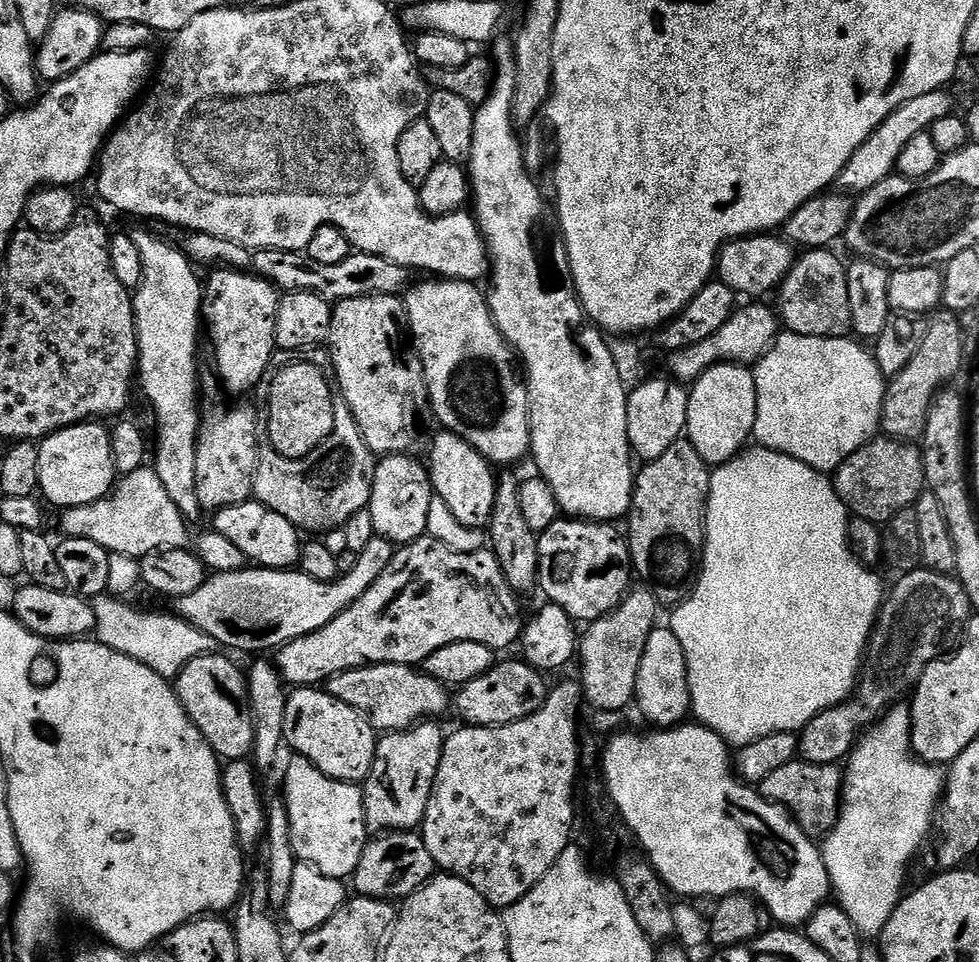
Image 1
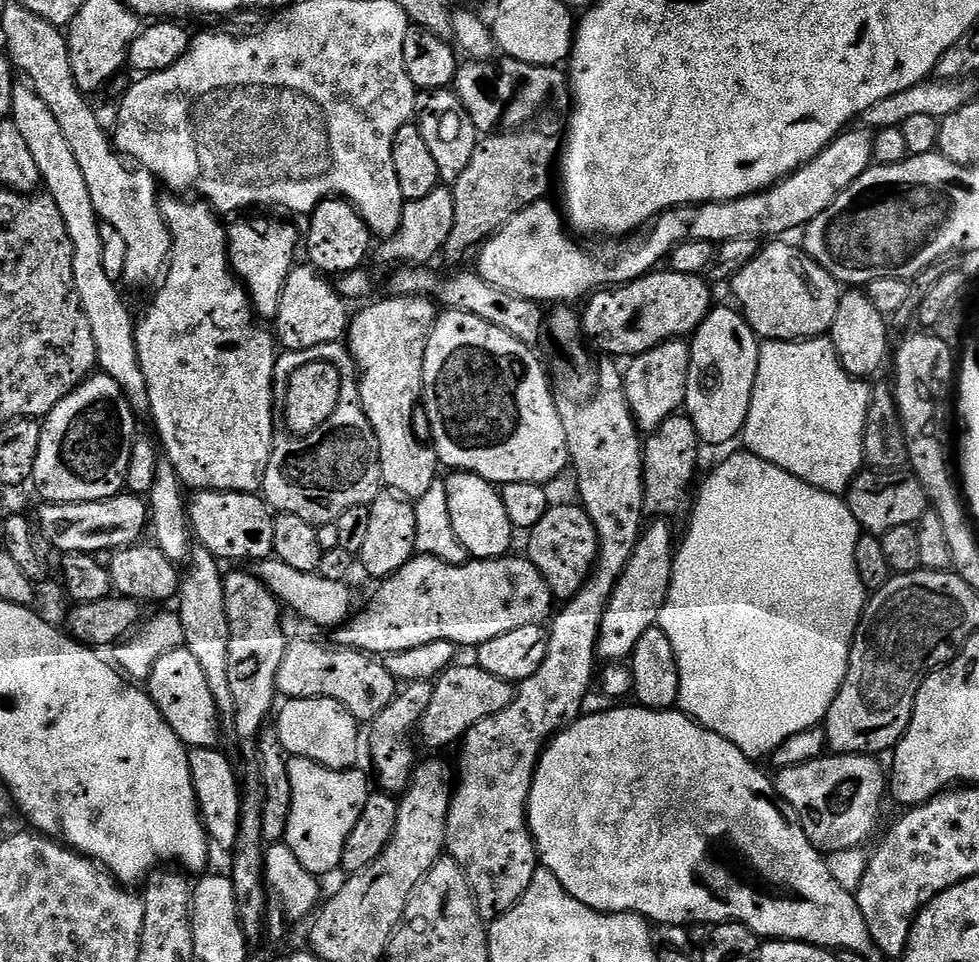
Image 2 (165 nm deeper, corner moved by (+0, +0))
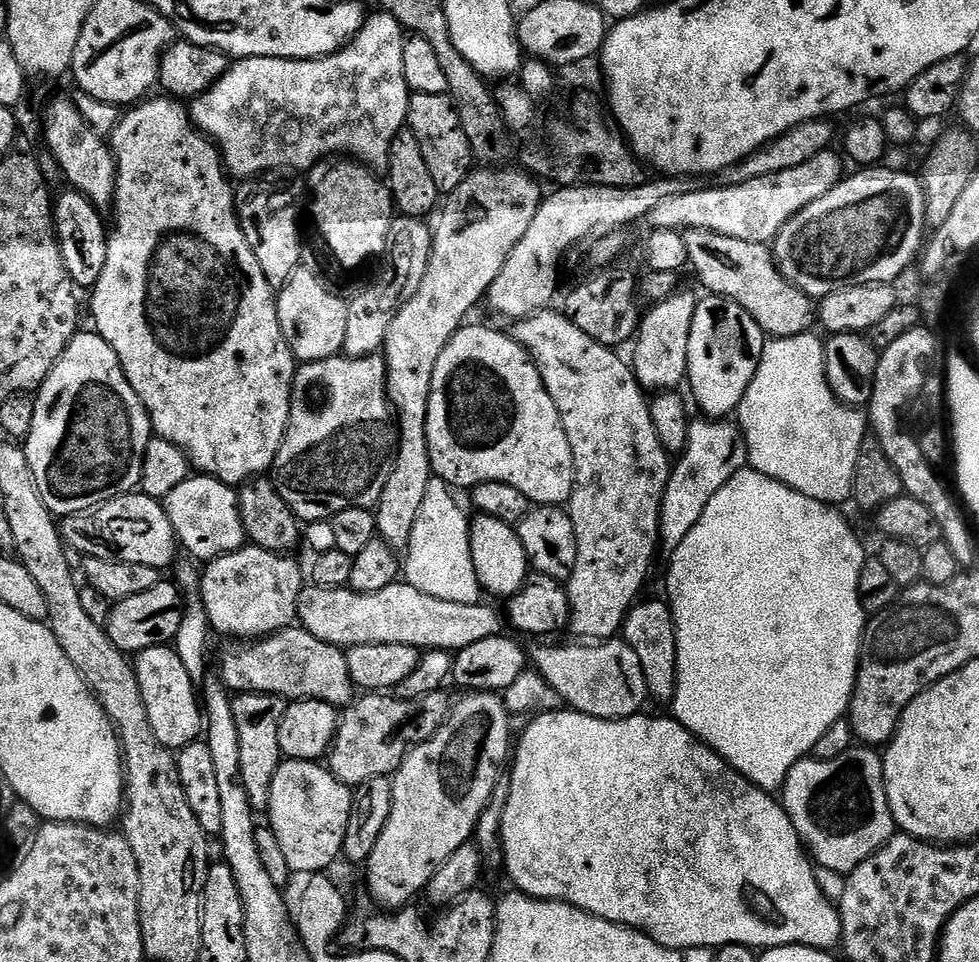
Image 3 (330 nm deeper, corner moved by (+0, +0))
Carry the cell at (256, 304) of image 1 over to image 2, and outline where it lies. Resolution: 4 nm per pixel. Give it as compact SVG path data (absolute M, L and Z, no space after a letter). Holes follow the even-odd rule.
M260 214L257 220L236 218L232 225L227 225L228 260L232 263L232 271L248 292L253 313L261 321L272 322L278 314L278 306L282 306L282 290L294 267L292 255L296 252L296 228L280 220L267 220L264 216L267 215Z

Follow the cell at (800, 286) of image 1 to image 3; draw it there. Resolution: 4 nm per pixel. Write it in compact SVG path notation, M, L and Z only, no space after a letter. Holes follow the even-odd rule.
M689 228L683 233L690 268L696 271L704 292L742 306L768 338L790 338L809 331L814 324L814 300L795 288L776 269L768 244L742 242L706 230Z

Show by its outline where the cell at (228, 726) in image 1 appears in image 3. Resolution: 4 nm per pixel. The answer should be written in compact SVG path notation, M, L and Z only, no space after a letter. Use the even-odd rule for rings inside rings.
M163 644L137 652L134 667L138 690L142 690L142 702L146 702L146 714L150 718L150 730L154 730L154 738L158 738L158 742L162 742L162 746L169 750L179 750L187 744L197 743L205 731L206 717L198 695L198 685L190 678L175 647Z

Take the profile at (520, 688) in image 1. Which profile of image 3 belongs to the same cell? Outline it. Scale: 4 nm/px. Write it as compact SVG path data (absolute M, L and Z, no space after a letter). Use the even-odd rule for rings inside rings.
M447 691L431 692L413 700L400 700L394 694L360 694L339 713L336 736L328 749L326 766L346 785L355 786L370 778L391 777L400 768L409 748L432 737L448 719Z

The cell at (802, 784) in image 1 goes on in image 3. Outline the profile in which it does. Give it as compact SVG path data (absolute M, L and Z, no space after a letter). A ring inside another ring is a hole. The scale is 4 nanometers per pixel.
M854 746L848 755L833 760L801 758L788 771L782 789L782 803L811 859L819 867L841 874L853 872L855 868L862 866L862 862L873 856L897 831L890 802L886 798L884 762L881 753L868 746Z

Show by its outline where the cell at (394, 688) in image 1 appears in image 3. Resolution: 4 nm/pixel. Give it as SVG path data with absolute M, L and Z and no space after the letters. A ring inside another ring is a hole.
M289 626L281 632L273 632L270 636L260 639L237 640L229 639L220 656L220 669L218 675L228 688L229 693L261 692L271 696L283 696L285 701L321 700L327 704L333 704L338 710L343 710L354 699L354 685L350 678L350 672L346 666L345 649L337 644L322 642L322 638L314 638L304 628Z

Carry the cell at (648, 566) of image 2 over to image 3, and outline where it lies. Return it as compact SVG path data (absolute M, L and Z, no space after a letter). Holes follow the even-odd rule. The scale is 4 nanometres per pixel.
M699 418L693 419L688 426L688 441L684 447L684 451L679 453L677 462L671 469L668 485L664 491L662 498L662 506L660 507L660 548L665 553L671 554L676 551L678 546L682 546L682 538L686 538L686 534L690 534L690 530L694 530L694 526L698 522L698 518L702 518L702 510L706 510L706 506L710 502L710 498L714 498L714 494L718 494L718 490L722 490L722 486L726 486L726 482L730 482L730 478L734 478L734 474L743 472L748 464L748 447L744 441L744 434L740 431L739 423L733 422L728 418Z

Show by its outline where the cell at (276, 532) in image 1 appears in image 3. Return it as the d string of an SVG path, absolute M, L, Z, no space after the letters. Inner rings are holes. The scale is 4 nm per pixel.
M189 475L187 480L178 482L170 494L162 501L166 518L174 530L179 547L189 552L196 562L217 560L219 556L230 554L245 547L246 537L240 513L240 498L237 489L224 484L212 476Z

